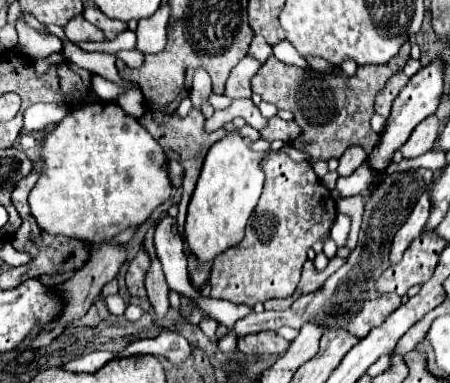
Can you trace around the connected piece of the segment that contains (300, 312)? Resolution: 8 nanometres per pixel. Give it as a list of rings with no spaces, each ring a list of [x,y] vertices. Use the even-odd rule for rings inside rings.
[[[394,172],[386,176],[368,196],[364,204],[364,222],[360,230],[360,240],[354,252],[348,256],[348,262],[334,272],[326,284],[310,294],[300,296],[294,300],[294,304],[288,310],[280,312],[262,312],[262,314],[248,314],[246,318],[238,320],[234,330],[238,336],[256,334],[260,330],[278,330],[280,326],[290,328],[302,328],[304,324],[312,322],[326,330],[346,330],[348,334],[356,338],[368,336],[368,332],[382,324],[386,316],[390,316],[401,305],[401,297],[396,293],[378,294],[374,288],[376,276],[380,276],[390,264],[388,264],[388,246],[392,244],[392,236],[400,230],[400,226],[410,216],[416,200],[422,196],[422,192],[430,180],[422,176],[422,172]]]

